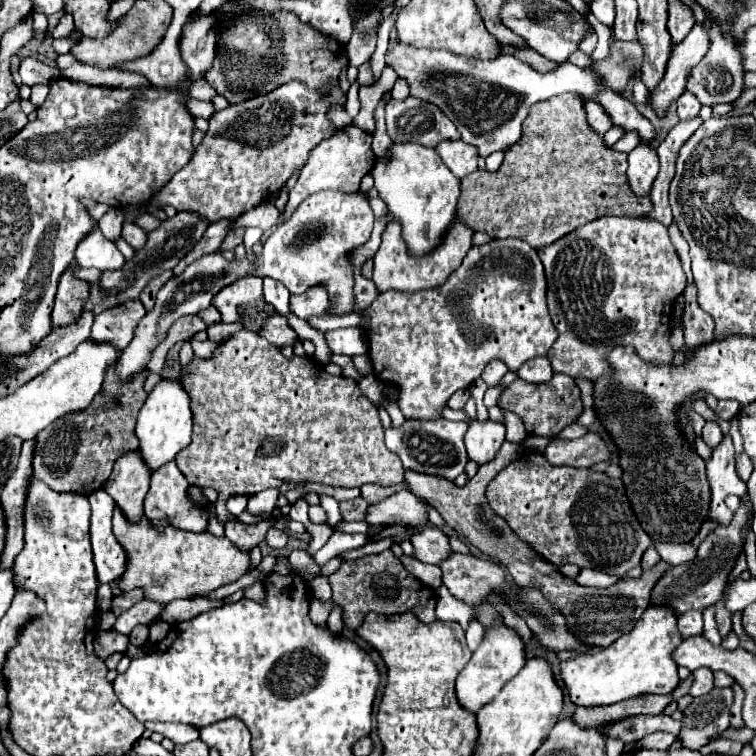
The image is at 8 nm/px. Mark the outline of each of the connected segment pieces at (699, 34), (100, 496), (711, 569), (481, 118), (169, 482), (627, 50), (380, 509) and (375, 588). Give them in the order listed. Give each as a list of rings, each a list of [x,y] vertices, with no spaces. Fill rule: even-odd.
[[[695,24],[685,42],[681,42],[681,46],[673,50],[673,58],[669,58],[663,80],[651,90],[649,104],[659,118],[663,118],[669,106],[685,92],[687,76],[691,68],[705,56],[707,44],[709,44],[707,30],[701,24]]]
[[[97,490],[89,494],[91,502],[91,546],[93,546],[93,562],[97,570],[99,582],[111,584],[121,578],[125,572],[125,550],[111,532],[111,516],[115,502],[105,490]]]
[[[741,504],[739,510],[733,516],[733,522],[729,526],[717,526],[699,546],[697,558],[689,564],[673,566],[669,568],[659,582],[651,590],[651,604],[655,606],[673,606],[675,614],[683,614],[687,610],[705,610],[707,606],[713,606],[727,584],[727,576],[731,568],[735,566],[735,560],[741,550],[741,528],[747,522],[747,508]]]
[[[399,40],[389,44],[385,64],[391,66],[399,78],[409,84],[411,96],[435,104],[461,132],[461,140],[473,144],[479,156],[487,158],[497,150],[507,150],[521,138],[521,124],[529,106],[551,96],[573,92],[581,96],[595,94],[599,82],[593,70],[581,70],[573,64],[561,64],[555,72],[537,74],[513,56],[499,56],[495,60],[479,60],[459,56],[449,50],[429,50],[403,44]]]
[[[169,462],[163,470],[153,472],[151,476],[151,488],[145,498],[145,516],[149,520],[165,520],[173,528],[187,530],[187,532],[205,532],[209,526],[209,506],[201,504],[201,508],[189,500],[187,496],[189,482],[183,478],[181,470],[175,466],[175,462]]]
[[[617,42],[611,46],[611,58],[595,62],[597,74],[603,78],[603,86],[623,92],[633,78],[633,68],[641,66],[643,50],[639,42]]]
[[[399,490],[393,496],[371,504],[365,512],[367,524],[405,524],[423,526],[427,524],[425,502],[417,500],[409,490]]]
[[[391,550],[343,562],[341,568],[329,576],[329,584],[333,588],[333,602],[343,608],[343,624],[349,630],[357,630],[357,626],[361,626],[365,614],[369,612],[377,614],[413,612],[421,622],[435,620],[435,604],[437,604],[435,590],[419,582],[413,574],[409,574],[403,568],[401,560]]]

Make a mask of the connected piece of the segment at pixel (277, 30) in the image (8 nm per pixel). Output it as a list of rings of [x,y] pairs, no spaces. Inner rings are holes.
[[[245,8],[221,30],[217,38],[217,56],[207,70],[205,80],[223,94],[229,104],[237,104],[267,94],[293,78],[301,78],[309,88],[337,84],[339,74],[347,64],[345,48],[339,42],[335,44],[333,38],[317,32],[313,26],[301,22],[297,14],[285,10],[273,14]]]

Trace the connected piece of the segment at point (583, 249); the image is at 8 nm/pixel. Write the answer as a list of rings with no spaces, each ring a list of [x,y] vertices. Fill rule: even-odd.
[[[603,216],[541,248],[539,258],[547,276],[549,314],[559,332],[559,338],[547,354],[555,372],[563,372],[573,378],[599,378],[609,372],[605,354],[619,344],[633,346],[641,358],[647,358],[647,362],[671,360],[671,312],[677,296],[683,294],[687,280],[665,226],[645,218]]]

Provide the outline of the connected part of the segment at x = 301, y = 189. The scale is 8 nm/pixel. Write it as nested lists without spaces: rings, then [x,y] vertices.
[[[353,124],[337,130],[337,134],[333,134],[333,138],[321,142],[321,146],[317,146],[317,150],[313,150],[313,154],[309,156],[309,162],[301,170],[295,188],[289,192],[285,216],[289,218],[289,214],[293,214],[297,210],[297,206],[303,202],[303,198],[307,198],[309,194],[315,194],[317,190],[357,192],[361,178],[365,174],[369,174],[369,170],[373,166],[375,166],[375,154],[371,150],[371,134],[363,132],[361,128],[357,128]]]

